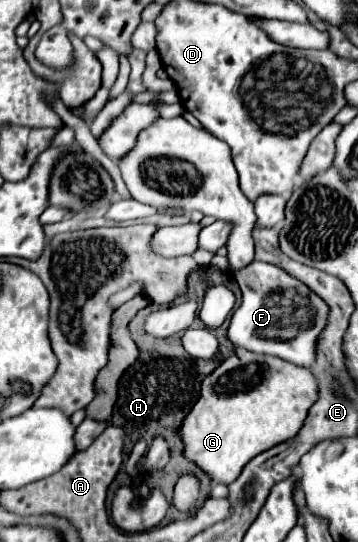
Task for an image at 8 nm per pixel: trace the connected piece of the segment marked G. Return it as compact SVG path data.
M238 347L234 355L226 357L222 365L202 381L200 399L196 401L196 405L192 407L192 411L188 413L188 417L180 427L180 437L184 441L184 455L198 467L202 467L214 483L230 485L232 481L236 481L242 467L258 453L268 451L270 447L296 437L316 399L318 399L318 381L314 379L308 367L304 369L294 363L290 365L274 355L258 355Z

